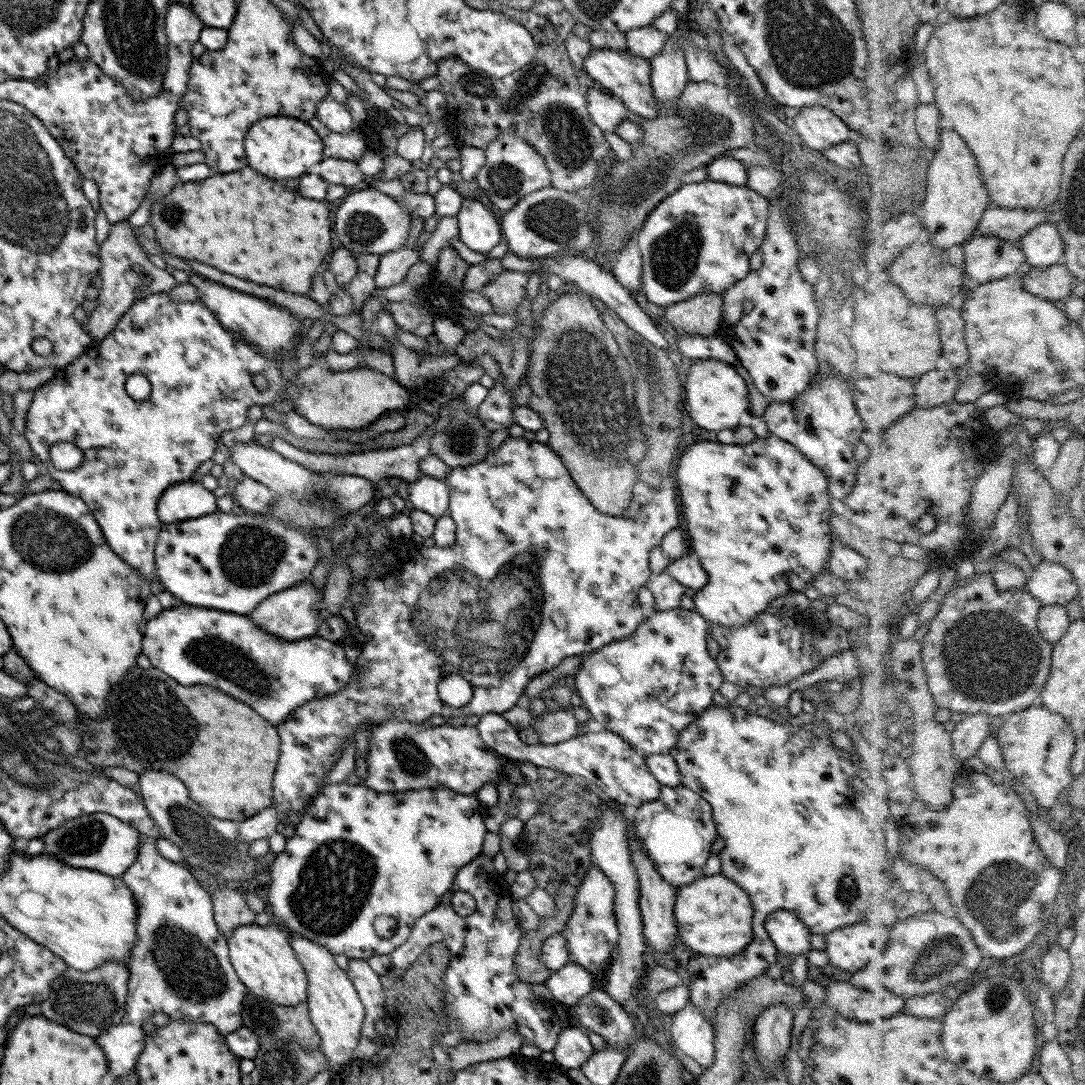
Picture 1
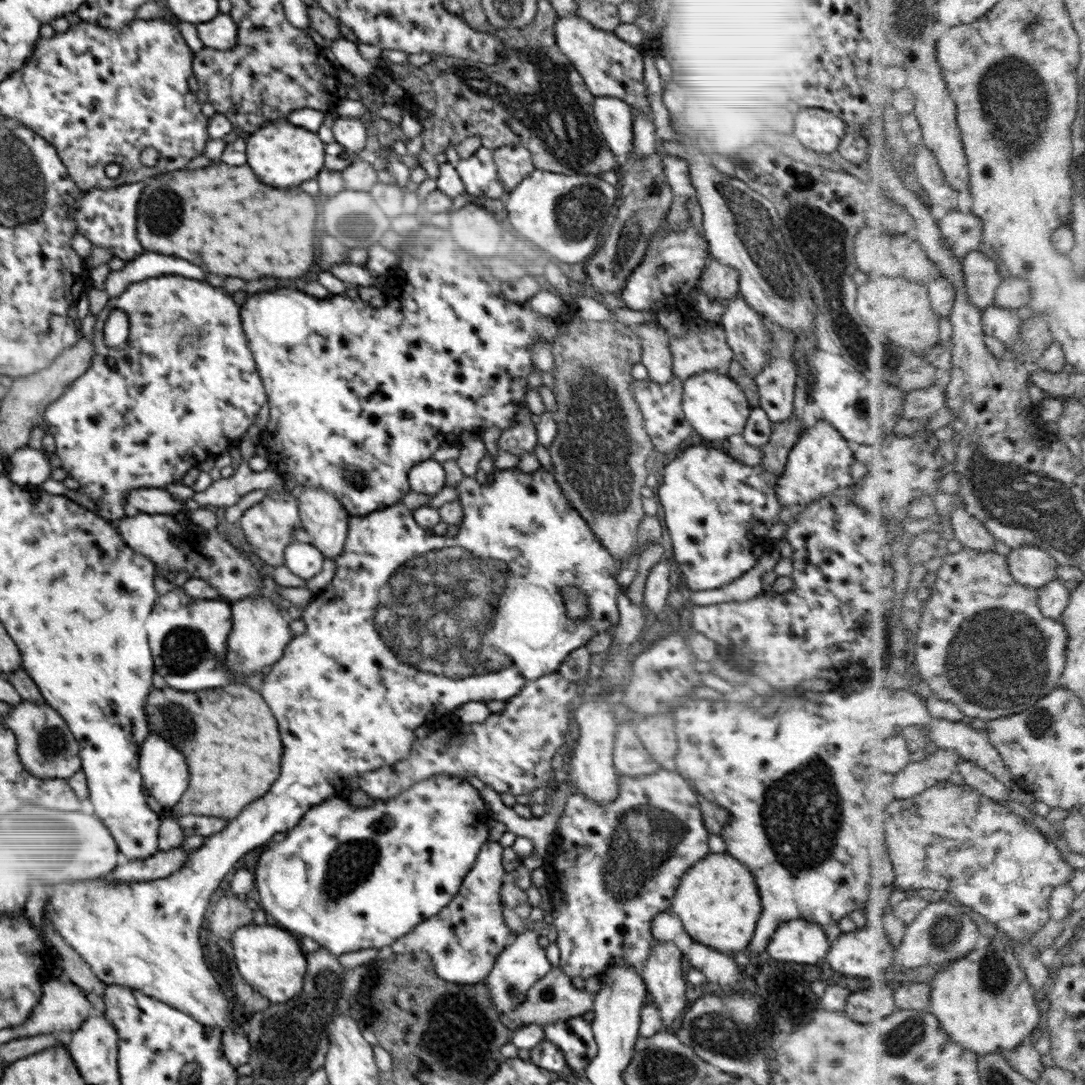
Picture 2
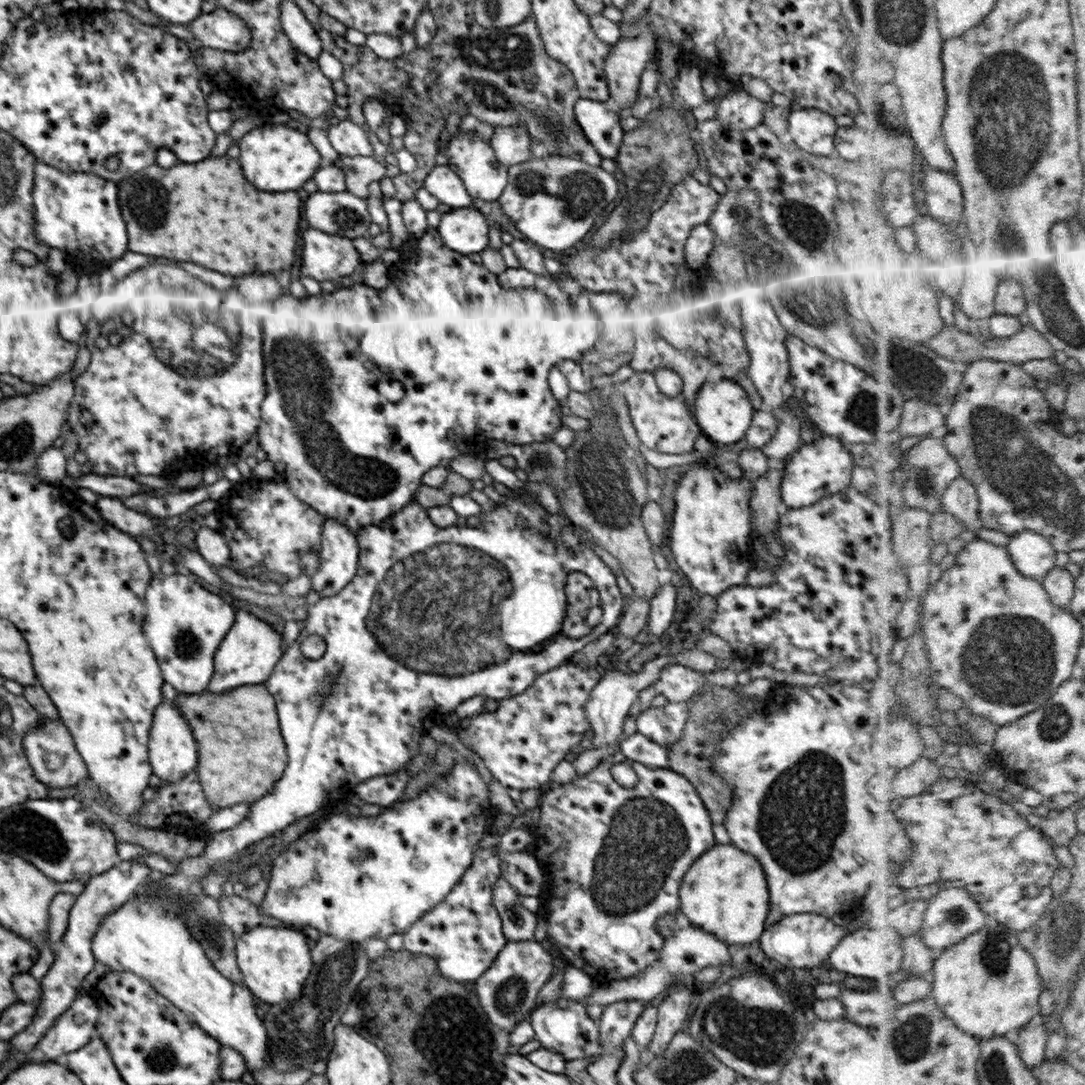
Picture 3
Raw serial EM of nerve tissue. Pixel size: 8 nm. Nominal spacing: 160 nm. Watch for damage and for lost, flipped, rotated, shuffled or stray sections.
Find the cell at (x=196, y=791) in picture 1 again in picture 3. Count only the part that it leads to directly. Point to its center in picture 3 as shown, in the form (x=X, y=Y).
(x=241, y=755)

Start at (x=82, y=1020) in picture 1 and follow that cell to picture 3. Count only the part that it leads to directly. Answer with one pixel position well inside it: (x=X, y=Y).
(x=15, y=1020)

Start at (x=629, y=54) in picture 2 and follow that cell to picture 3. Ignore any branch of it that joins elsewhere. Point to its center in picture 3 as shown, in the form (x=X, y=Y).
(x=567, y=32)

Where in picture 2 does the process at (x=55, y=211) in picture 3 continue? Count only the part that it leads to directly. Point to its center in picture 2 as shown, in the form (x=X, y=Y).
(x=107, y=216)

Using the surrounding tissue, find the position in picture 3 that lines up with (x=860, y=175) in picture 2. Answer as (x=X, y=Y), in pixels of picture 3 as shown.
(x=853, y=175)

